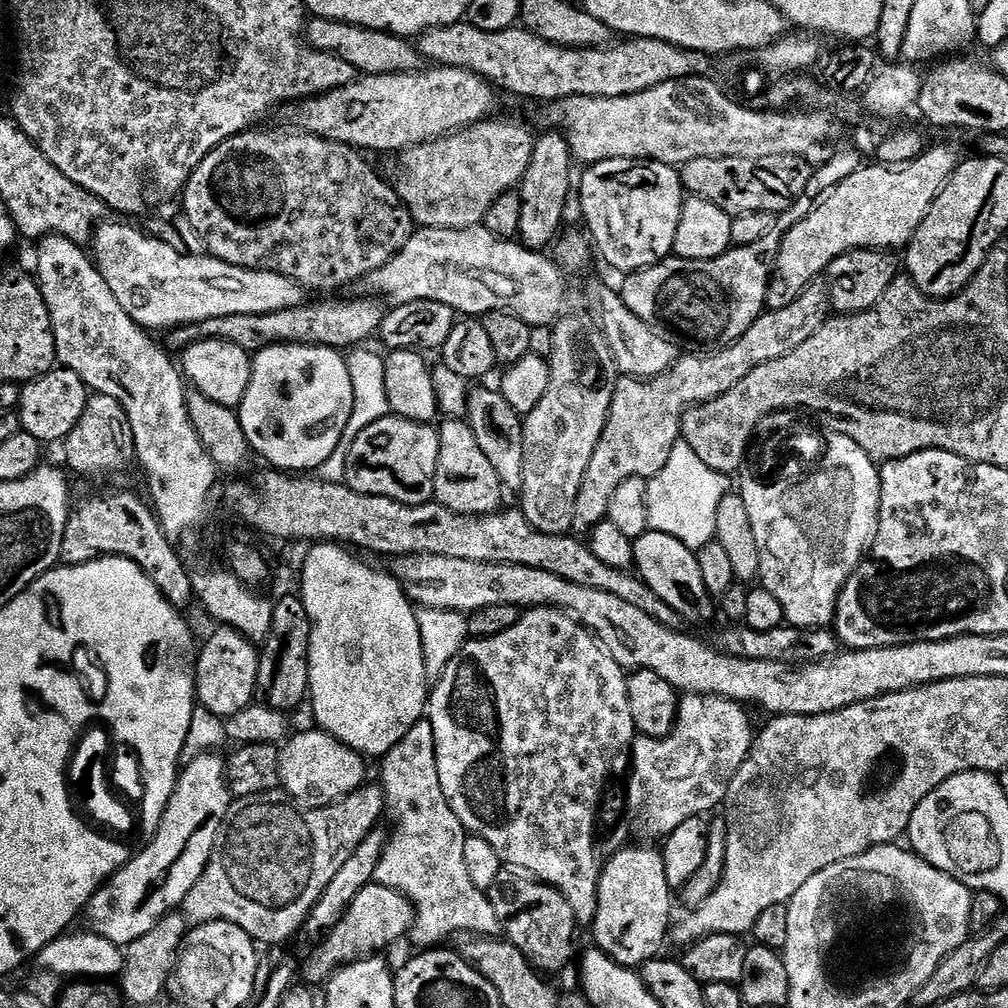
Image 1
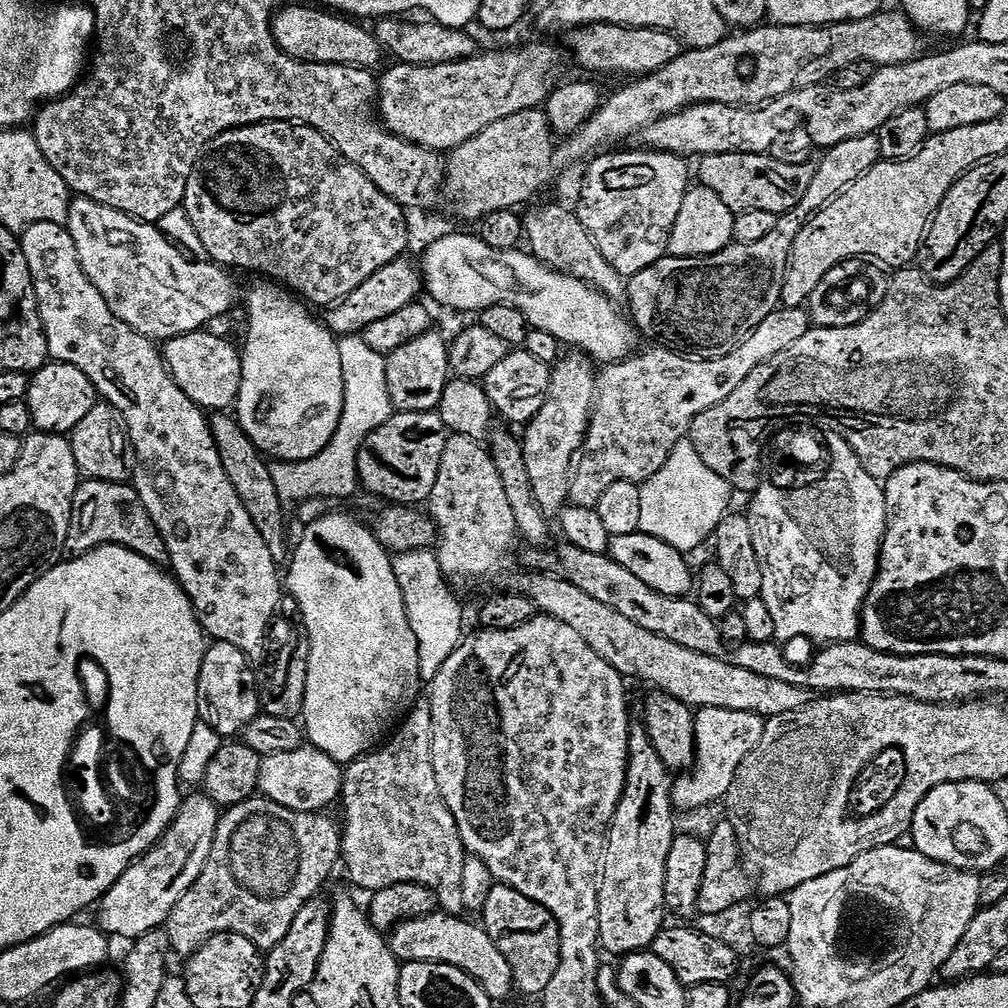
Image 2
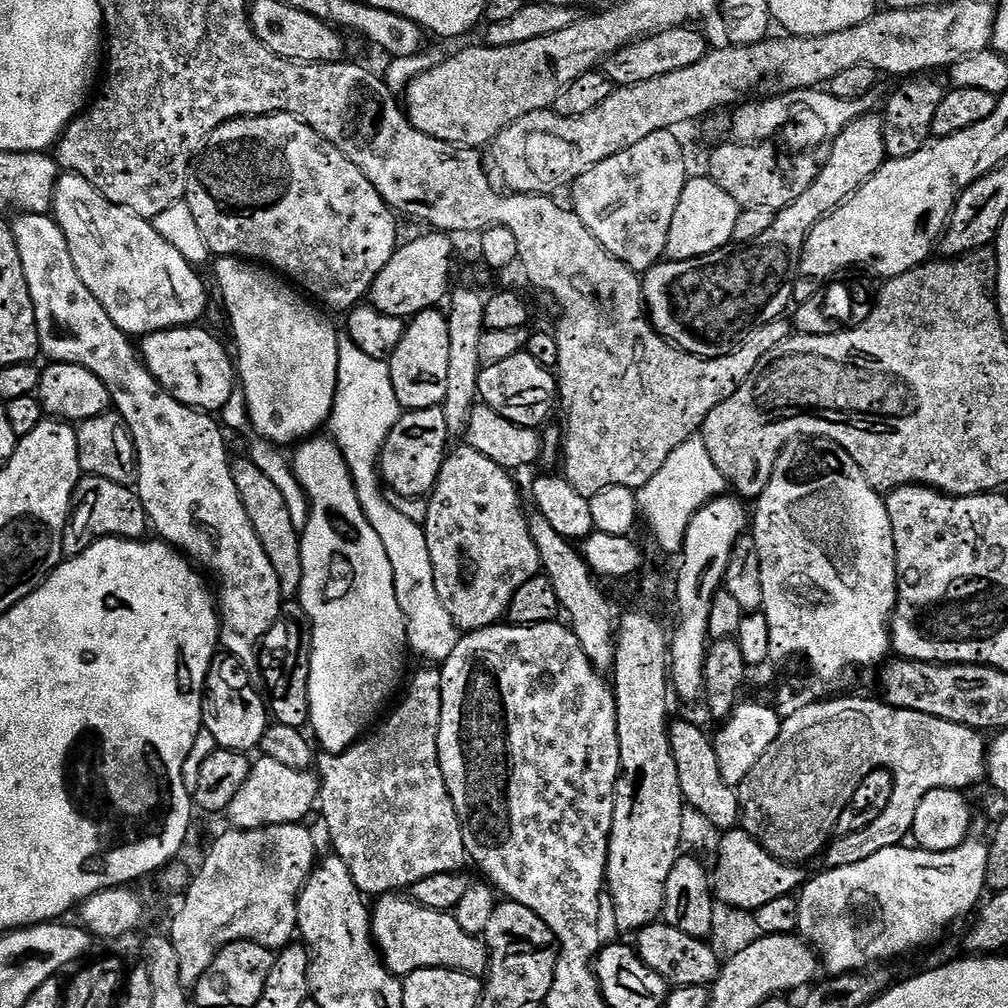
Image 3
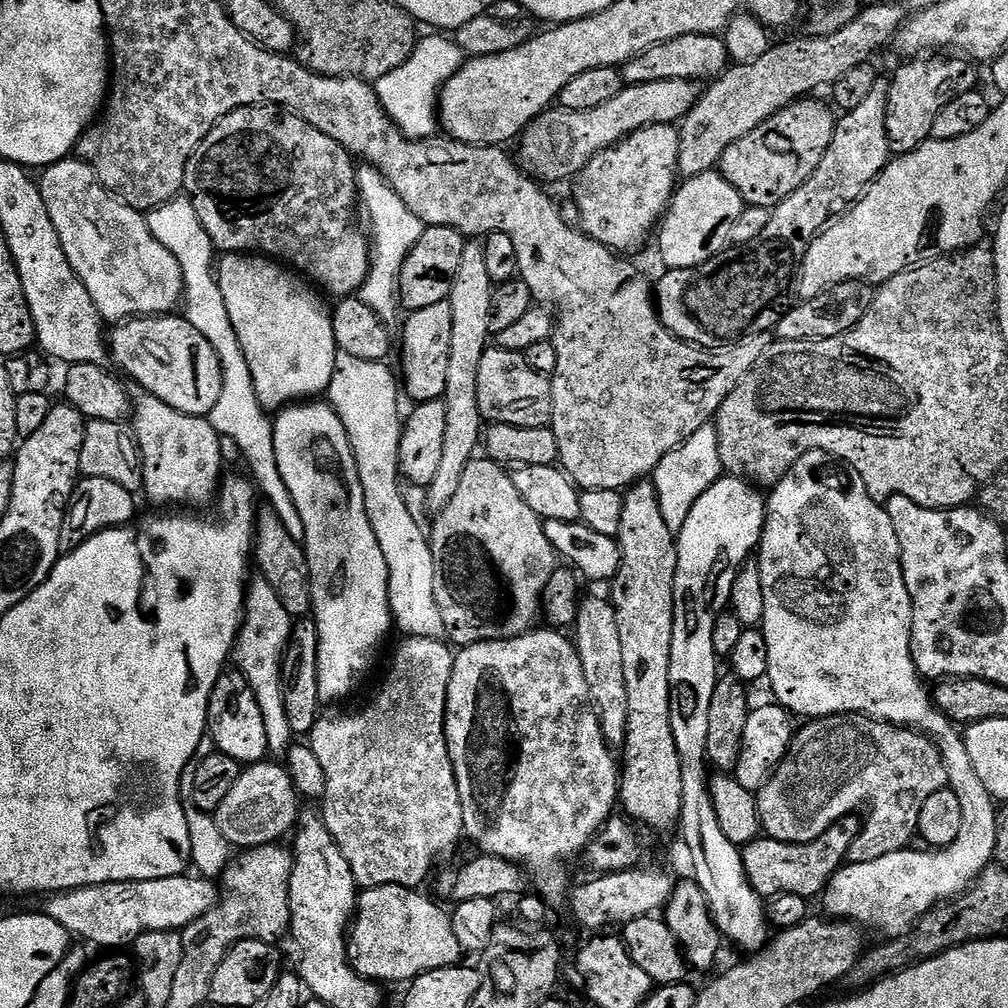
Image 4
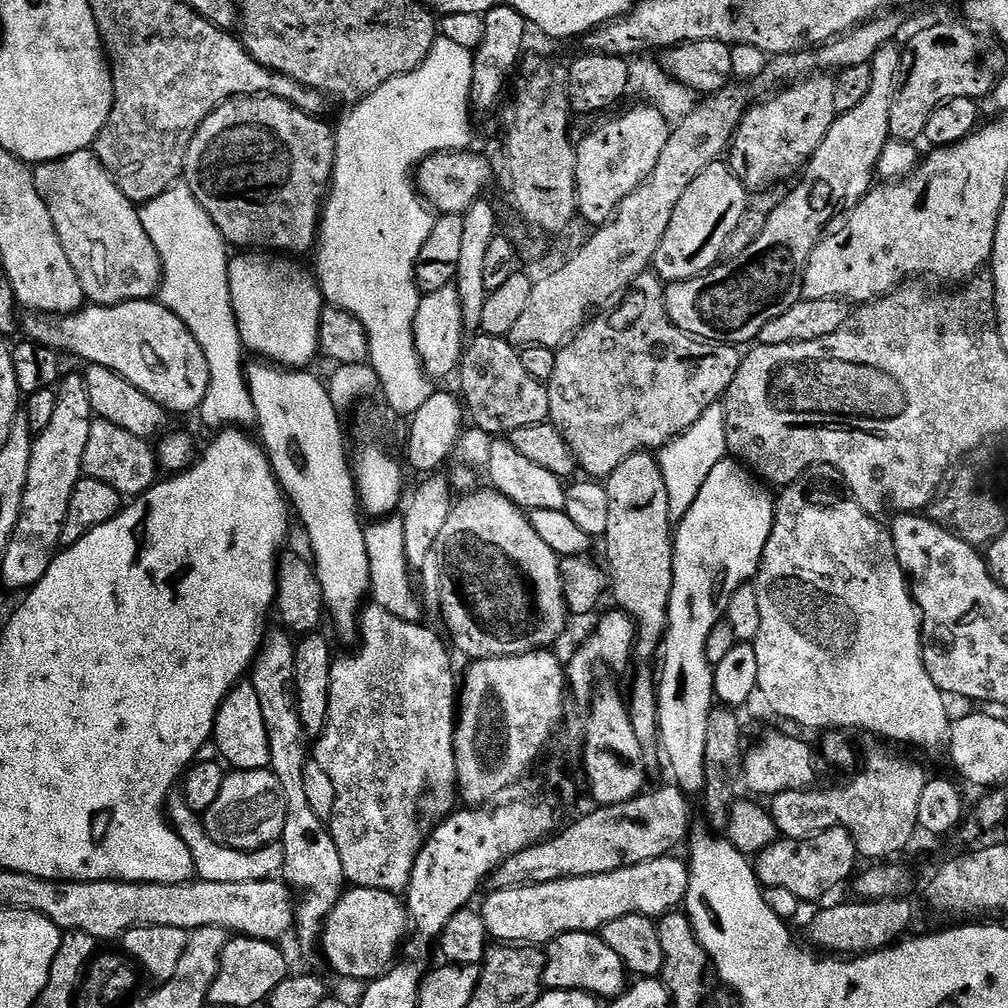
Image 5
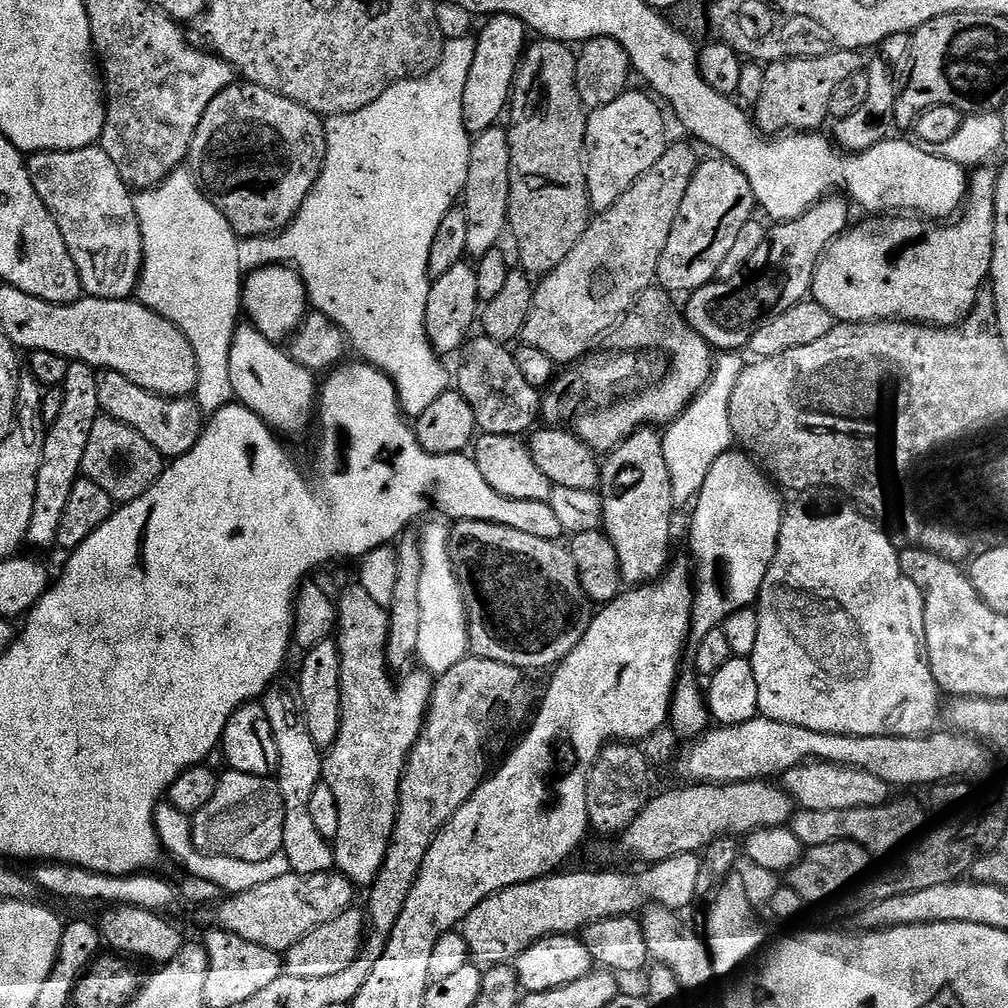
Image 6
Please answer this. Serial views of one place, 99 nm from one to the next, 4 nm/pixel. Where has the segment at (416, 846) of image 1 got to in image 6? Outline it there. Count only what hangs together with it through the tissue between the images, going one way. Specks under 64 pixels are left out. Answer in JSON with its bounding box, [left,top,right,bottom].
[322,582,434,886]

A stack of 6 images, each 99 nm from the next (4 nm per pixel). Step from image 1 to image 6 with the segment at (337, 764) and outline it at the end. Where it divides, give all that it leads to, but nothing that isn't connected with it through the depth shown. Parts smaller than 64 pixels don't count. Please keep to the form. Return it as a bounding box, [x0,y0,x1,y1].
[191,771,284,862]

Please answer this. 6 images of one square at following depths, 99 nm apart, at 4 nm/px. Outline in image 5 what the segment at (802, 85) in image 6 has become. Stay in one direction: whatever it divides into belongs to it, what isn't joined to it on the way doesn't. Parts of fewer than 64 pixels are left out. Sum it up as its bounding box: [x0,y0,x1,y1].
[730,75,838,194]

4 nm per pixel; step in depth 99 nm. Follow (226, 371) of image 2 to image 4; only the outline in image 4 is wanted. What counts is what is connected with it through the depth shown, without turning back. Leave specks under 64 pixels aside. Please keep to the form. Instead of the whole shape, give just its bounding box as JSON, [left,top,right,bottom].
[110,315,222,416]

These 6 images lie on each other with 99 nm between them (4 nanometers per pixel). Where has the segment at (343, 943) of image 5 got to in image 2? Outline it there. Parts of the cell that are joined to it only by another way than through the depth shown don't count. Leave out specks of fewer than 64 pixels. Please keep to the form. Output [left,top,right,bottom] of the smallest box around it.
[390,910,514,1002]

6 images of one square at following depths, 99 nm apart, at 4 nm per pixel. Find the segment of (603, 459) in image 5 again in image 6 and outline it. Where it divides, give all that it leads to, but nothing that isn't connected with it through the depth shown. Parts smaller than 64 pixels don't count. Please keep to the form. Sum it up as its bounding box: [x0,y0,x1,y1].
[574,286,714,454]

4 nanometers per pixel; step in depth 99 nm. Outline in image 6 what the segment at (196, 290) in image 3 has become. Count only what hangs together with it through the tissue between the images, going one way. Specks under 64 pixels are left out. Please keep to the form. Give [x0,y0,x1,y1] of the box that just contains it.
[27,146,144,300]

